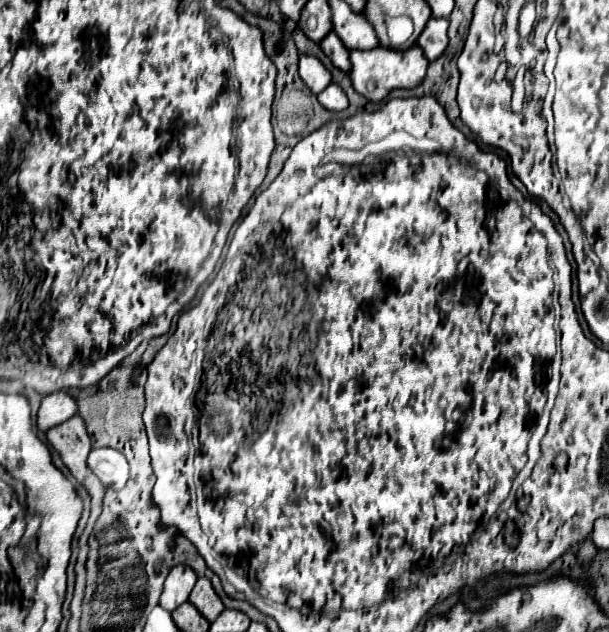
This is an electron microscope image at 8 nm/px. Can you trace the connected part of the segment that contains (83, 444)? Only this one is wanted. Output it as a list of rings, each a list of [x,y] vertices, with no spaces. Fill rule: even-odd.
[[[75,415],[75,419],[69,419],[67,423],[47,431],[47,439],[51,447],[61,455],[63,463],[69,467],[69,471],[91,471],[87,467],[87,455],[93,449],[91,439],[85,431],[85,421]]]

